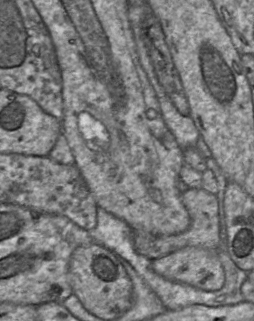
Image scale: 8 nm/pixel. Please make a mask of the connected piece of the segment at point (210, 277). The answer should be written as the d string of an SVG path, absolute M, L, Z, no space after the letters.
M188 246L152 260L151 267L160 276L205 291L220 290L225 273L217 249Z

